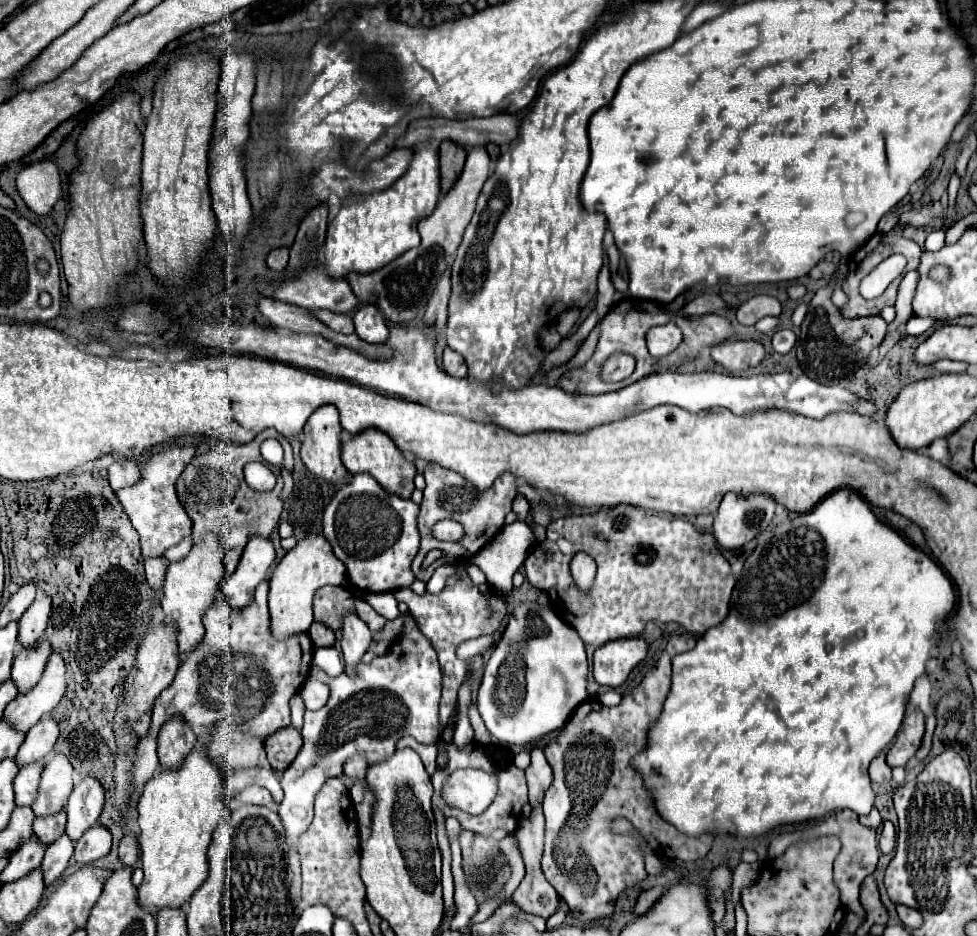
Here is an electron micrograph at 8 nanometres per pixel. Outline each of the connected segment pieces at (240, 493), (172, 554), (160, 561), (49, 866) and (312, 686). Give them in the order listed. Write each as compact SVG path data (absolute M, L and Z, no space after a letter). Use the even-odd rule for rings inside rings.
M260 432L248 444L216 444L216 446L212 446L208 450L208 454L204 452L204 454L196 456L186 466L182 476L178 478L176 492L178 492L180 502L186 508L188 516L194 522L194 528L192 528L194 542L198 542L204 536L204 532L208 532L208 530L218 530L222 534L226 576L236 570L236 564L240 560L240 554L242 554L248 538L252 534L268 538L270 532L274 530L274 526L278 524L280 514L282 514L282 500L280 500L282 480L280 480L280 470L282 468L292 470L292 466L294 466L294 460L292 460L292 448L290 448L288 440L284 436L280 436L280 432ZM268 438L276 438L282 444L282 448L284 448L284 462L282 462L282 466L270 466L270 470L276 474L278 482L276 482L274 492L262 494L262 492L252 490L244 482L242 468L248 462L256 462L256 460L264 462L262 454L260 454L260 444L264 440L268 440Z
M188 536L188 538L184 538L180 544L168 548L168 550L164 552L164 556L166 556L170 562L172 562L172 560L180 560L180 558L184 558L184 556L190 552L190 548L192 548L192 536Z
M156 556L156 558L144 558L146 564L146 580L154 590L160 590L162 582L164 582L164 574L168 568L168 560L164 556Z
M60 836L58 840L52 842L52 846L48 846L44 860L42 860L42 870L44 870L44 882L46 886L52 884L56 878L60 878L60 874L64 872L64 868L68 866L68 860L74 854L74 842L68 840L68 836Z
M310 678L308 682L302 684L302 690L300 690L302 698L304 698L304 704L308 710L318 710L326 704L328 696L330 696L330 688L324 686L324 682L318 682L314 678Z

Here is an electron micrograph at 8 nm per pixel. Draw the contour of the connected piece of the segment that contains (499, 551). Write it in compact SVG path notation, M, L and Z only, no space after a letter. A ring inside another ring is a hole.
M520 520L504 526L486 548L472 556L472 564L486 574L486 580L492 588L496 588L500 594L510 594L514 589L513 575L536 543L532 524Z

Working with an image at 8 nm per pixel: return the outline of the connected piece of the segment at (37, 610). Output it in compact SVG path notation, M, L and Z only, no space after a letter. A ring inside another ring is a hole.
M40 592L36 596L36 600L32 602L32 606L18 620L20 646L30 646L44 634L46 624L48 624L48 616L50 616L50 608L52 608L52 598L48 594Z

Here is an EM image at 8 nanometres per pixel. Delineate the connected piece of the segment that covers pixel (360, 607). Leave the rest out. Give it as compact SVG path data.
M356 596L354 604L356 604L356 614L368 624L368 628L370 628L372 632L380 632L380 630L388 624L388 620L386 620L384 616L380 616L366 600L362 600L362 598Z

